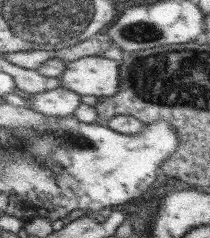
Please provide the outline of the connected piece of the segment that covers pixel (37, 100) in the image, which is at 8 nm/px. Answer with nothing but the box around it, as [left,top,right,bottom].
[25,88,79,116]

